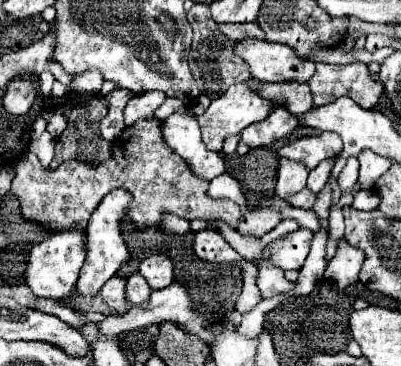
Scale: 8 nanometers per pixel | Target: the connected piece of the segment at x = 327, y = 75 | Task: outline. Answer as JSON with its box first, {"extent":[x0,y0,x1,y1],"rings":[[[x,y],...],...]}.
{"extent":[308,63,382,109],"rings":[[[318,63],[316,75],[308,81],[314,97],[312,107],[322,107],[338,97],[350,97],[364,109],[372,109],[380,95],[382,83],[374,79],[364,63],[350,63],[350,65],[328,65]]]}

